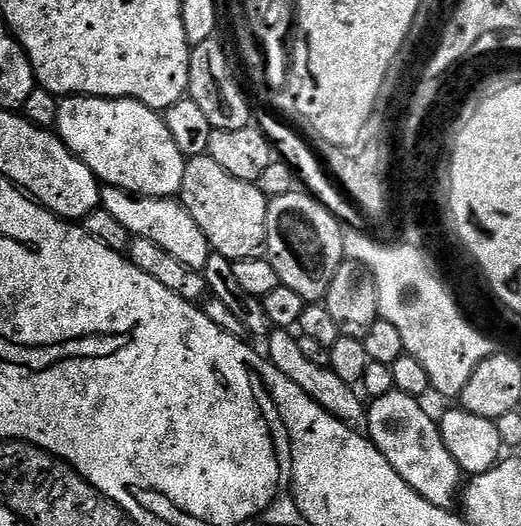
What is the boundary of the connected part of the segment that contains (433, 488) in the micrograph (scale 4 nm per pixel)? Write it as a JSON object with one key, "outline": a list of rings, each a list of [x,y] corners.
{"outline":[[[395,390],[375,397],[366,408],[367,435],[371,447],[383,456],[384,463],[390,465],[410,488],[422,494],[425,504],[452,510],[458,504],[462,473],[450,450],[446,450],[446,442],[442,442],[439,423],[434,416],[432,420],[431,414],[420,404],[423,403],[417,397]]]}

